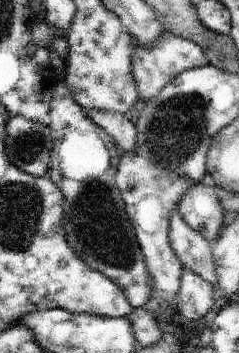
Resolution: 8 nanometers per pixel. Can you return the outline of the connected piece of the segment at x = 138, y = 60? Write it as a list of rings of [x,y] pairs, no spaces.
[[[170,31],[162,32],[160,42],[154,46],[144,46],[144,48],[134,48],[132,54],[132,74],[136,78],[136,88],[138,88],[138,96],[144,104],[152,98],[156,98],[160,94],[160,90],[172,82],[178,74],[182,74],[185,70],[194,69],[208,65],[206,53],[198,44],[190,42],[185,38],[180,38],[172,34]]]

